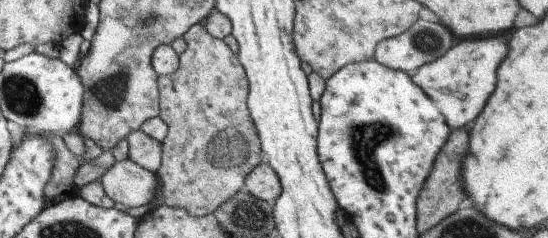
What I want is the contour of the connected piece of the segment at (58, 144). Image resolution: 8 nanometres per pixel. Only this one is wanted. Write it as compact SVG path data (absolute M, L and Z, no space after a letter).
M48 133L40 135L50 139L57 150L57 166L49 186L45 189L48 208L50 205L55 205L70 197L76 197L76 190L74 190L72 182L74 182L74 176L78 172L80 158L68 148L62 134Z

